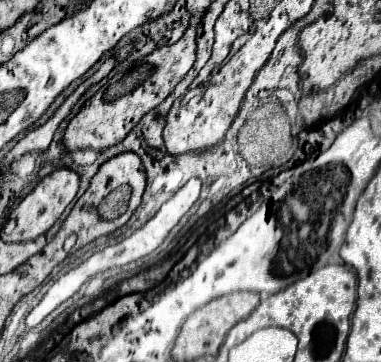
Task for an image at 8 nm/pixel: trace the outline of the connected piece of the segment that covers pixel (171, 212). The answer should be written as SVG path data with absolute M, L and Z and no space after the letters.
M190 178L168 202L162 204L162 208L156 212L154 218L148 220L148 224L136 230L130 238L122 240L126 242L126 264L150 254L164 242L168 232L200 198L200 188L202 188L200 178Z

